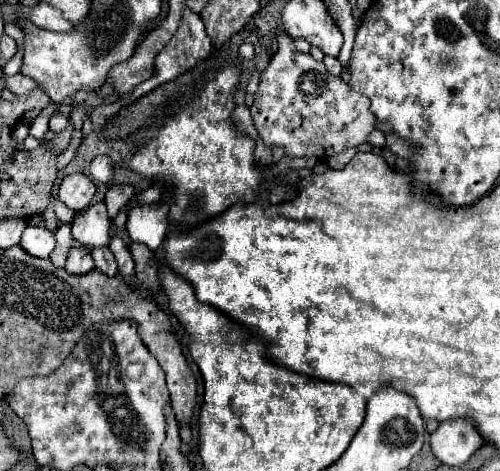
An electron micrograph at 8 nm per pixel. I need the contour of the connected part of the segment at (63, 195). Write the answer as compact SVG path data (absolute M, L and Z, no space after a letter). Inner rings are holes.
M83 173L67 175L59 187L59 199L77 213L85 211L91 205L93 195L95 195L95 183Z

